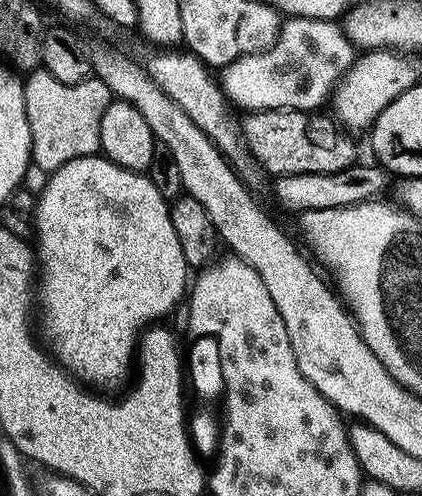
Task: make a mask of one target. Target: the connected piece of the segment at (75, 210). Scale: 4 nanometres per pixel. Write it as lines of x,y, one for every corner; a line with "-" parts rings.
101,154
89,155
88,157
76,157
76,161
68,161
68,165
60,165
60,169
49,172
46,184
44,185
44,189
37,192
36,195
37,203
35,205
33,222
33,234
36,236
36,240
38,239
38,243
36,242
36,267
38,270
36,275
36,323
37,326
38,323
40,326
42,326
42,335
47,339
48,342
50,342
50,347
48,346
49,354
53,356
58,366
63,367
64,370
70,372
70,374
73,375
74,378
83,385
93,385
98,389
106,389
102,387
120,386
121,383
125,381
126,374
128,374
129,371
131,374
132,364
136,359
136,348
138,346
138,340
142,332
145,331
147,327
157,324
159,321
165,320
162,318
164,318
165,315
168,314
169,311
172,310
173,307
181,301
181,299
183,302
184,296
188,291
188,279
186,283
186,274
188,274
188,268
186,266
186,262
184,261
184,253
180,249
180,240
176,237
176,229
172,229
170,203
168,202
168,199
165,199
165,197
162,196
161,189
158,188
157,185
149,179
150,177
151,176
149,174
140,171
129,171
128,169
124,169
120,165
116,165
112,160
103,157

